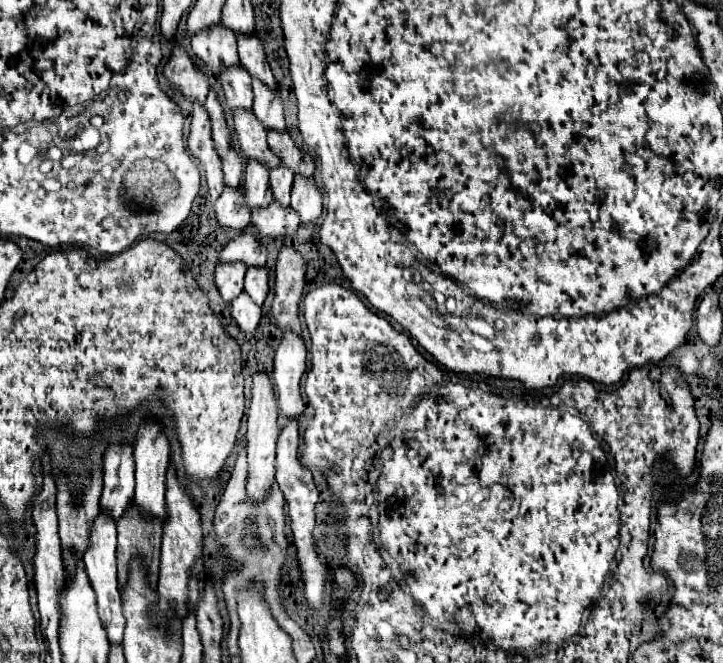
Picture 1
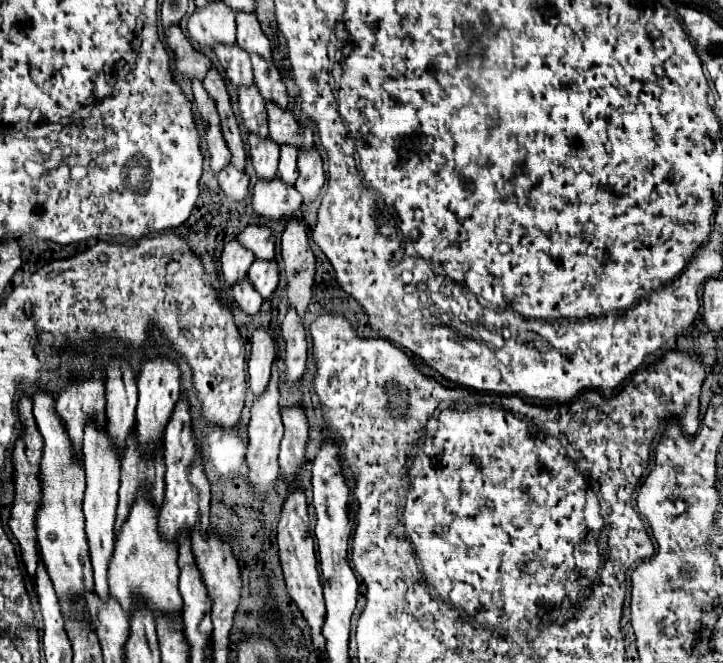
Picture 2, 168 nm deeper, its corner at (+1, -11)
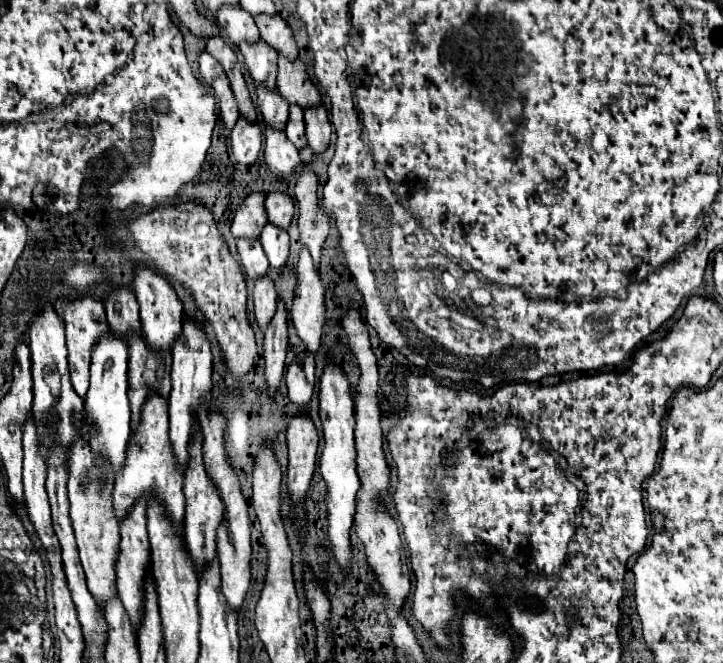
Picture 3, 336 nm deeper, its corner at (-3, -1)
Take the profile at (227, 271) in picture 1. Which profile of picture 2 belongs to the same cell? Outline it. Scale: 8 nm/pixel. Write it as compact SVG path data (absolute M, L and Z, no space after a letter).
M230 240L224 246L220 262L222 262L222 274L226 280L226 286L232 288L238 280L242 280L248 274L248 268L254 262L254 256L252 252L242 248L236 240Z

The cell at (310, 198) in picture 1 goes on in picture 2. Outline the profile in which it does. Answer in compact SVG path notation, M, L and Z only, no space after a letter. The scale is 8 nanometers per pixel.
M316 148L310 152L298 152L298 180L296 180L296 190L302 196L304 204L310 204L316 200L322 192L324 186L324 170L322 170L322 158Z

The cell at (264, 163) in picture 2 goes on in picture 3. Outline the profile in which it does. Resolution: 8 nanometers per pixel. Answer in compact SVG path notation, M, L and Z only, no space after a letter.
M258 86L256 94L258 94L260 112L262 112L266 124L270 124L276 130L284 130L286 120L288 120L288 102L284 102L284 98L280 98L280 94L276 94L276 88Z

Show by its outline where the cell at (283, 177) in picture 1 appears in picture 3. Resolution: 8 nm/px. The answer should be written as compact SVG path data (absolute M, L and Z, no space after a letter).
M290 106L290 118L286 122L286 136L302 148L306 144L306 134L304 134L304 110L300 106Z

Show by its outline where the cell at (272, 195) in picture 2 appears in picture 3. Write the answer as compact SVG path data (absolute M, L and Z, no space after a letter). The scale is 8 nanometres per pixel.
M266 130L264 132L264 138L266 138L266 144L264 144L266 164L280 178L288 176L290 172L294 172L294 170L298 170L302 166L300 156L298 156L298 150L286 138L286 132L280 130L280 134L276 134L276 130Z

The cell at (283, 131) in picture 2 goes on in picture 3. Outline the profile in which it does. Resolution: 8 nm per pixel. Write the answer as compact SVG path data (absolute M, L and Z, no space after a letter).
M280 56L276 86L280 94L288 98L288 102L296 102L302 108L322 100L318 86L308 78L306 66L300 58L296 58L296 62L288 62L284 56Z

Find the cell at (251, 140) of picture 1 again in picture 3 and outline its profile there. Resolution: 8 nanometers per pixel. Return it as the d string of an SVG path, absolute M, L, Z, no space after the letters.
M258 40L252 46L244 42L244 46L240 46L240 52L256 82L264 82L266 86L276 86L278 54L276 50L272 50L272 46L264 46L264 40Z

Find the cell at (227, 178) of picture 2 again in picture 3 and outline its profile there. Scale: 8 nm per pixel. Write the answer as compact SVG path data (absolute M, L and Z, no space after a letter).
M238 118L238 122L232 128L230 140L234 158L244 166L254 164L262 146L262 130L258 122L244 122L244 118Z

